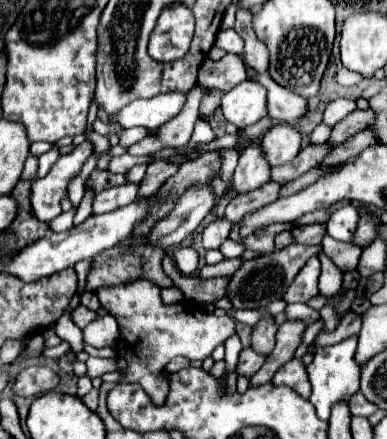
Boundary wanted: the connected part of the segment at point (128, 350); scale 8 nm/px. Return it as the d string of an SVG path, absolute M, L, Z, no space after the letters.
M138 279L138 283L126 283L122 287L102 287L102 291L96 291L96 295L102 307L112 313L122 327L124 341L118 345L118 355L128 361L128 367L122 371L122 381L140 383L156 407L164 405L168 395L168 383L162 377L168 361L178 355L202 361L220 343L224 343L226 337L234 335L236 325L228 315L216 317L190 301L164 305L160 301L160 289L146 279Z

